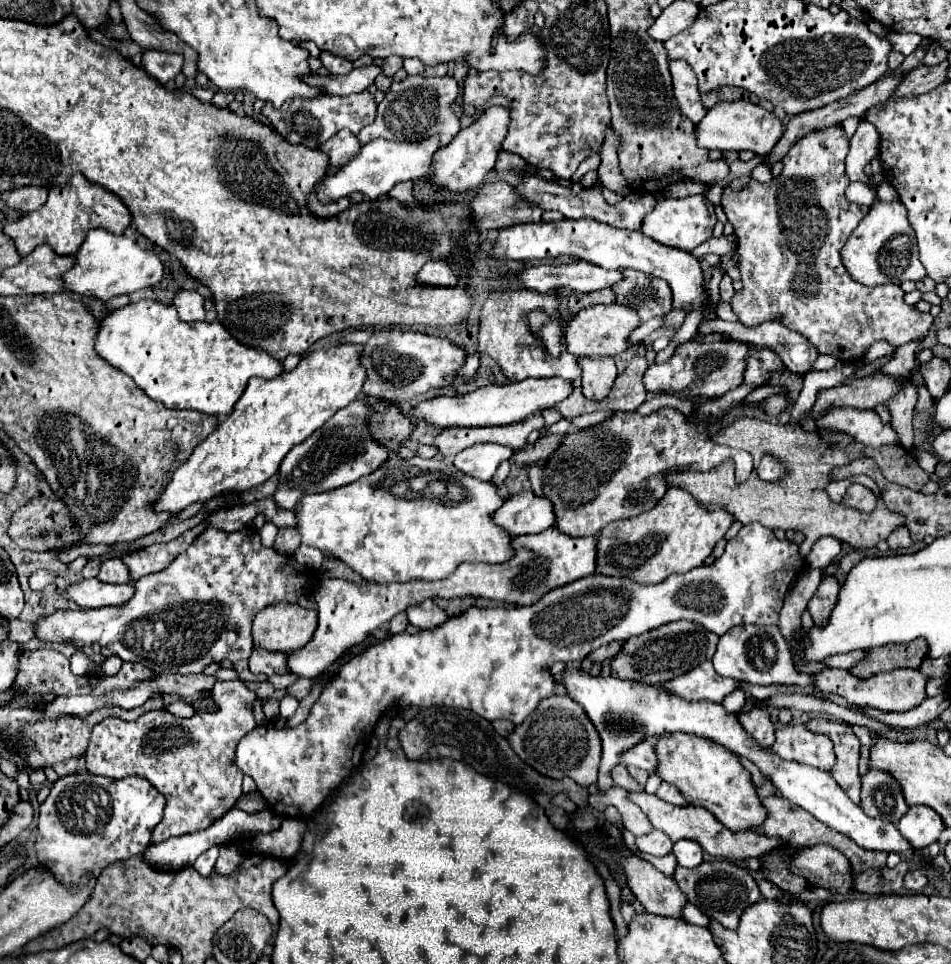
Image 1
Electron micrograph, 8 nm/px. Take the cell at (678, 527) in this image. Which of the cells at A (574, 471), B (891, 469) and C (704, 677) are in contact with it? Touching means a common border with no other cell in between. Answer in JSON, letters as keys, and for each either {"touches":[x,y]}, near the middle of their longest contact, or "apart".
{"A":{"touches":[635,515]},"B":{"touches":[702,503]},"C":"apart"}

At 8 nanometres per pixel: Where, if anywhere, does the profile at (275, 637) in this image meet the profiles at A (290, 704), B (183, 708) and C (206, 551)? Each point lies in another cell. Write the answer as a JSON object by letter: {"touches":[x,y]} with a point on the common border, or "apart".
{"A":"apart","B":"apart","C":{"touches":[262,609]}}

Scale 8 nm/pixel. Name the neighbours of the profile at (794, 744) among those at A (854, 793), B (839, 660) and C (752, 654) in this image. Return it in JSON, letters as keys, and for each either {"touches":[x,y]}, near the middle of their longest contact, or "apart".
{"A":{"touches":[830,742]},"B":"apart","C":"apart"}

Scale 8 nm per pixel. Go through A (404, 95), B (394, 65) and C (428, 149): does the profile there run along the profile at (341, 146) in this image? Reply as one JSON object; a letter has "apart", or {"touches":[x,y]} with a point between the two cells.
{"A":{"touches":[359,140]},"B":"apart","C":{"touches":[353,156]}}

